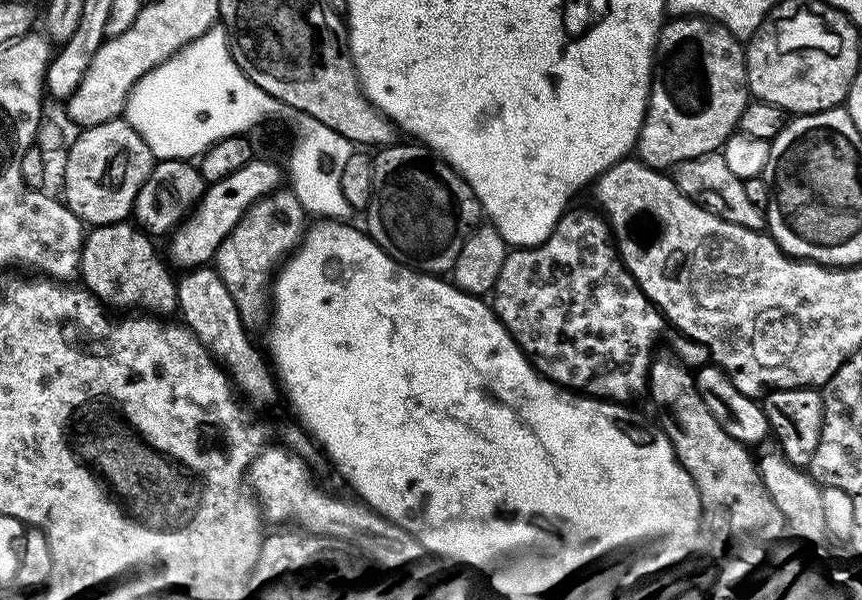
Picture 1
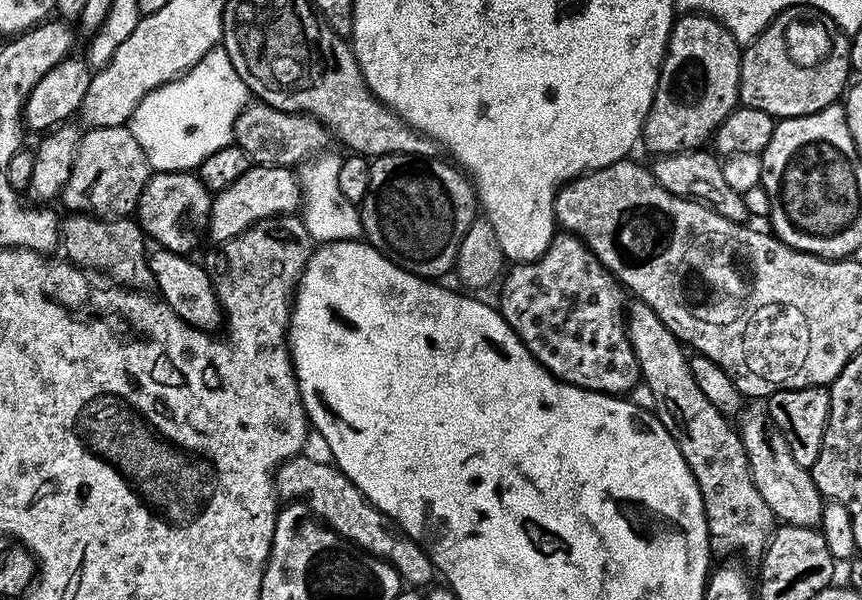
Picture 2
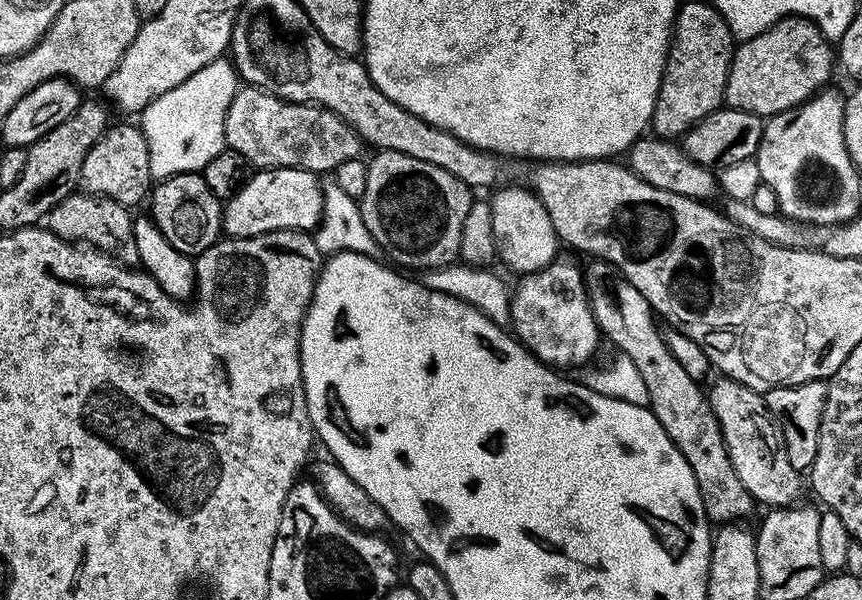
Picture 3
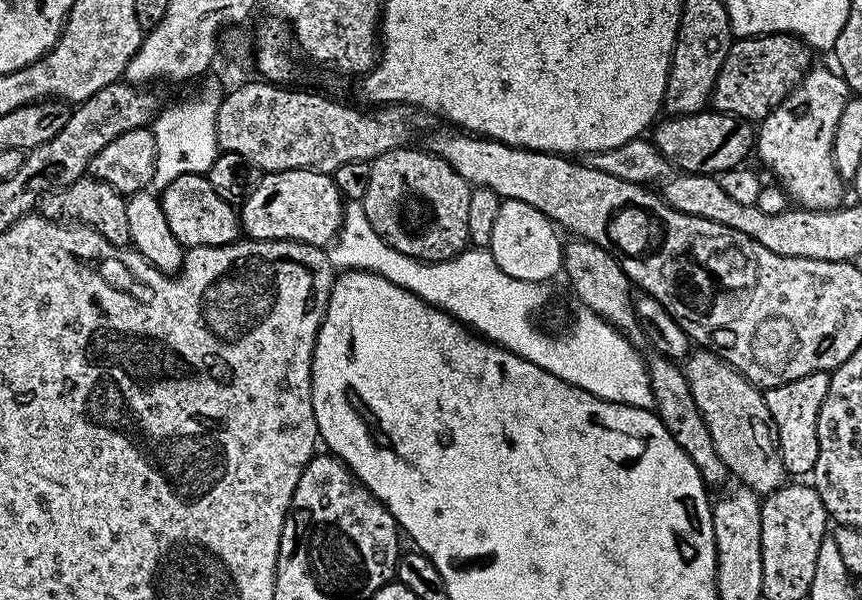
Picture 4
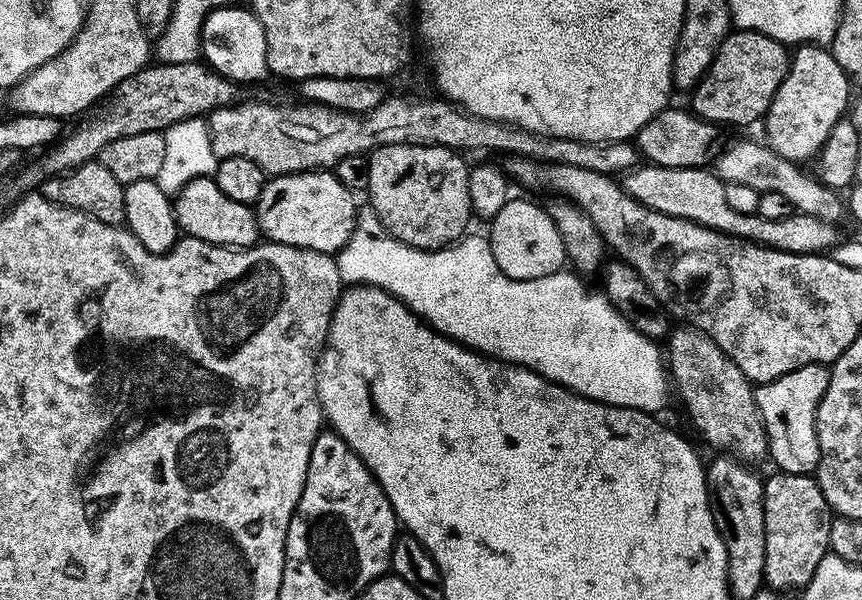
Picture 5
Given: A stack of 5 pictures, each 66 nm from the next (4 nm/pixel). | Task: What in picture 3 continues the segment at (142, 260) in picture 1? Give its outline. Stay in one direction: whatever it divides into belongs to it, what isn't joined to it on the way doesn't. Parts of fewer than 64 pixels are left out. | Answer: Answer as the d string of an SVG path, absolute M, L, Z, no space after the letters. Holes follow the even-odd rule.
M77 190L67 196L58 206L54 206L46 217L46 227L58 238L73 242L83 242L99 252L105 252L111 260L125 266L139 265L138 242L134 242L133 213L125 205L105 196L94 196Z

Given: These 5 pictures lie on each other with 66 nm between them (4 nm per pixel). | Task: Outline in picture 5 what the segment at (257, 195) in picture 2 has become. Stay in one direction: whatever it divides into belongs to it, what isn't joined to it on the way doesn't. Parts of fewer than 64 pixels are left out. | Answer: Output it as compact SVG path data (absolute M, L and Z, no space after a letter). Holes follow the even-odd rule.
M332 170L273 176L265 183L262 194L256 199L256 225L265 241L335 254L346 246L356 225L356 200L351 190L338 182Z

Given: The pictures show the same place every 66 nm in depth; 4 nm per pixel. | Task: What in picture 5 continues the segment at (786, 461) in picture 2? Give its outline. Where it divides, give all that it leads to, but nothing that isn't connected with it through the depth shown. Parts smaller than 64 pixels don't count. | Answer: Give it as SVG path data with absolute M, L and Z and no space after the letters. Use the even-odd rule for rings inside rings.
M683 326L684 328L680 328L671 333L667 337L666 345L668 344L668 352L666 348L666 364L670 369L670 376L676 379L676 388L680 391L680 396L684 399L684 404L688 407L688 416L692 419L692 424L697 428L698 431L701 432L702 435L705 436L706 439L709 440L710 443L713 444L714 447L720 448L716 450L727 450L735 459L741 462L752 462L748 460L760 460L765 459L768 456L768 435L766 434L766 426L762 422L762 414L758 410L758 406L756 405L756 394L754 391L753 381L748 379L746 374L742 374L742 370L738 365L730 359L730 357L723 352L718 345L716 345L711 338L704 332L701 332L700 329L694 328L691 326Z

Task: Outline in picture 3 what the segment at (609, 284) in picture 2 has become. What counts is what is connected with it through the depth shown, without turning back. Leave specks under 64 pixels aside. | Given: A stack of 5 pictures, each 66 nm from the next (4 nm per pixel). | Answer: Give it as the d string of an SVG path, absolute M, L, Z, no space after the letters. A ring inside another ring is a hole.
M551 260L542 270L525 272L510 292L508 319L514 335L533 356L557 370L576 368L596 352L602 333L584 285L584 268L572 260Z

